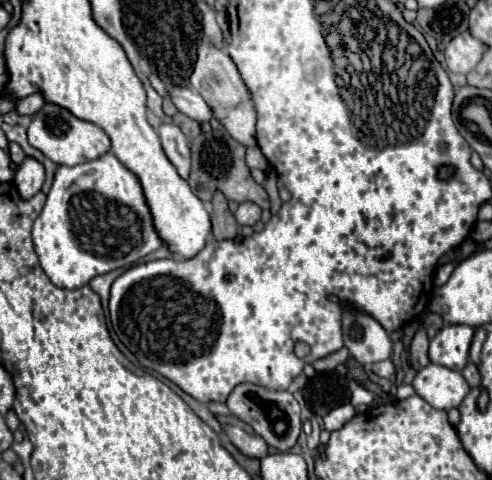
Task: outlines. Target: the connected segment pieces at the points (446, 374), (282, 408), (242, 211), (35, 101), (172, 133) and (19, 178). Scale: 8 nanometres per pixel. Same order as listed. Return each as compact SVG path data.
M428 364L422 368L416 374L412 386L418 396L422 396L430 406L438 410L458 408L470 392L470 386L460 372L440 364Z
M240 384L232 390L232 396L228 396L228 408L230 412L244 420L248 426L254 428L254 432L258 436L264 438L264 442L272 448L276 448L278 452L288 452L300 432L302 432L302 422L300 422L300 406L294 400L294 396L290 392L268 392L266 388L260 388L256 384Z
M242 202L234 216L240 226L254 226L260 220L260 208L254 202Z
M32 94L32 96L28 96L28 98L24 98L24 100L18 102L16 112L20 116L34 116L42 106L44 106L44 98L40 94Z
M162 124L158 134L160 134L160 142L162 142L162 148L164 148L168 160L174 164L178 174L184 180L188 180L188 176L190 176L190 146L188 146L186 136L174 124Z
M26 156L24 162L20 164L16 176L14 176L14 184L20 192L20 196L32 198L36 192L40 192L40 188L44 184L44 178L46 178L44 166L38 160Z

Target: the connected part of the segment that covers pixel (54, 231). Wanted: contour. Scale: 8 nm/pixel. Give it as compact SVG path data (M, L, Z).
M114 154L78 166L58 166L32 240L40 266L58 288L80 288L98 274L132 266L164 242L154 228L142 184Z

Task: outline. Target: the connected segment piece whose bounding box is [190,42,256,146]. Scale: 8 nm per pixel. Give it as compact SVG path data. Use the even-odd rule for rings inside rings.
M206 42L200 44L198 48L200 58L194 64L194 72L190 76L190 82L194 86L196 92L200 92L204 96L204 100L208 100L208 104L212 104L214 108L214 118L218 118L228 134L238 140L244 146L256 146L256 114L254 114L254 104L248 96L248 90L236 70L236 64L232 62L232 58L224 52L218 50Z

